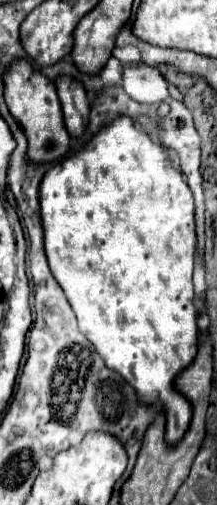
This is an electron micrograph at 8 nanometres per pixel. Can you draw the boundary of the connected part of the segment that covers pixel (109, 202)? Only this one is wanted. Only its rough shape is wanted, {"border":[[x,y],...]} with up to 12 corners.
{"border":[[129,117],[45,173],[49,269],[105,365],[191,425],[193,191]]}

